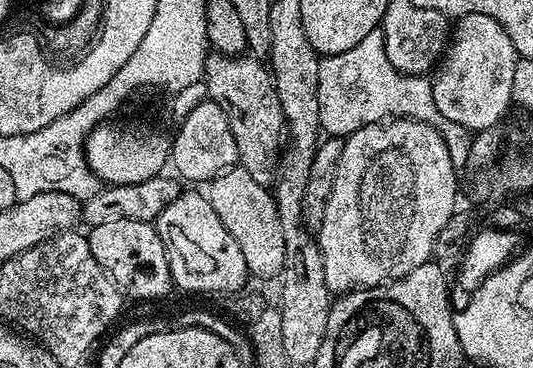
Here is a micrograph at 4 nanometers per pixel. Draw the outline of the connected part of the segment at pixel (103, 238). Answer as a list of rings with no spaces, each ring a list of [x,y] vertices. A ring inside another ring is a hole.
[[[107,221],[104,225],[92,228],[88,232],[87,238],[91,245],[91,253],[95,253],[95,261],[99,261],[101,268],[113,278],[114,283],[121,288],[126,296],[134,295],[137,299],[161,299],[168,293],[169,287],[174,286],[167,249],[153,223]]]

